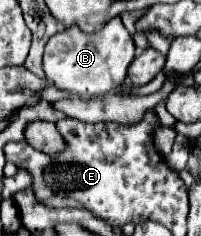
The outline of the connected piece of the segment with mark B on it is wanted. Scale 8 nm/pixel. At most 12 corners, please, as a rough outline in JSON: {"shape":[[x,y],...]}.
{"shape":[[119,17],[99,33],[77,25],[47,41],[55,87],[105,95],[123,85],[133,37]]}

